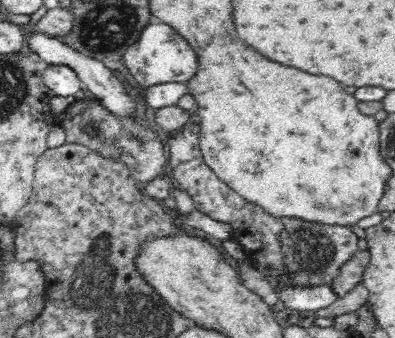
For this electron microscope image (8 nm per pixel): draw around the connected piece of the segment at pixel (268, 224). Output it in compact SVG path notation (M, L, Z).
M193 117L181 130L173 133L168 142L171 153L171 169L168 172L173 174L180 190L191 196L194 210L218 222L232 225L232 236L241 245L245 260L250 260L250 264L261 263L263 277L272 284L276 294L287 286L331 286L333 278L339 276L341 267L359 250L357 241L360 238L351 231L351 227L273 217L261 206L247 202L222 182L205 163L200 150L199 133L200 126Z

